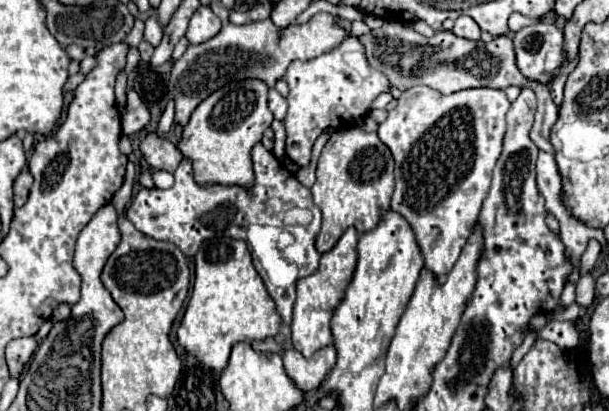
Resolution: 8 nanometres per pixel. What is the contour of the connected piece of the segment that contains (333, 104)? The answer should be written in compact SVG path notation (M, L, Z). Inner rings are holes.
M346 36L340 46L320 54L318 58L292 62L284 74L284 80L290 88L288 114L284 120L286 156L300 166L308 166L312 144L324 128L328 128L328 124L338 130L360 124L368 114L368 106L382 92L390 92L388 78L368 64L364 46L356 36Z

